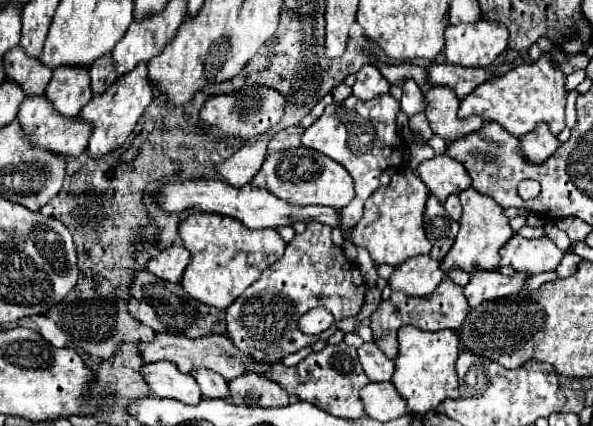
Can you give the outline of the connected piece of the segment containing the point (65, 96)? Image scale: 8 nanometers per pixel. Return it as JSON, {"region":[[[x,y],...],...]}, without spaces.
{"region":[[[57,68],[45,90],[45,98],[63,118],[75,118],[91,100],[89,72],[83,72],[83,68]]]}

